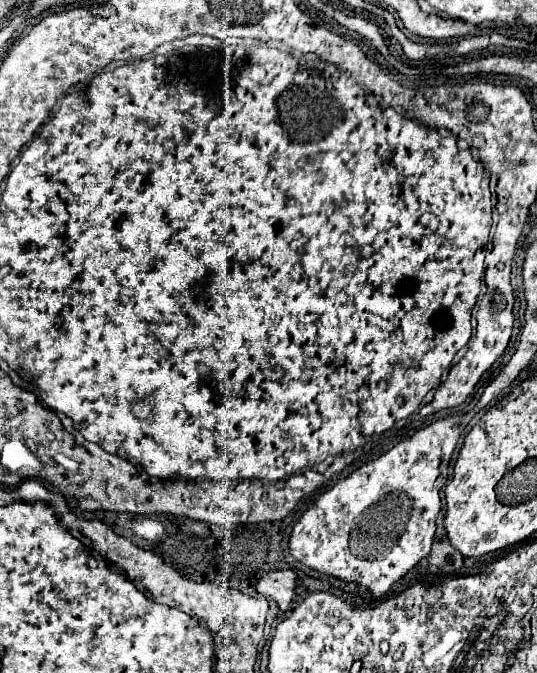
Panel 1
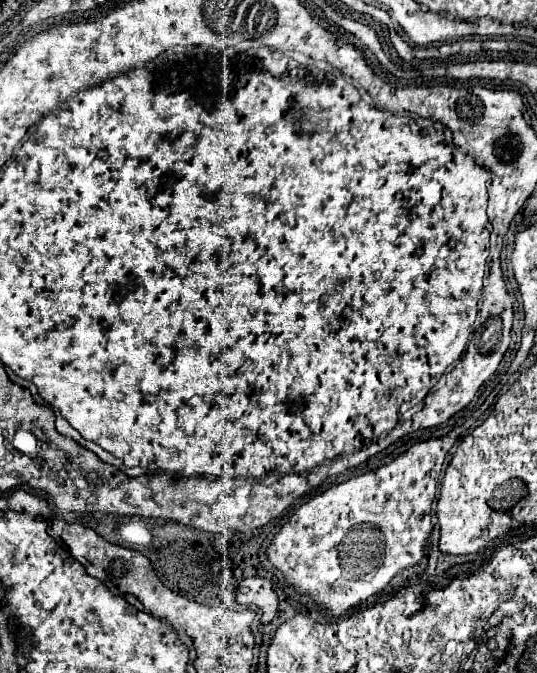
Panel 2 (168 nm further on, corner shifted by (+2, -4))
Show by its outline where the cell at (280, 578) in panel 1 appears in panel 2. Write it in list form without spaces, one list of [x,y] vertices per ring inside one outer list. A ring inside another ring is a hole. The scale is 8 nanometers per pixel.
[[[246,578],[240,582],[236,592],[232,594],[234,602],[240,606],[250,606],[260,610],[260,624],[270,622],[276,616],[278,598],[266,578]]]

